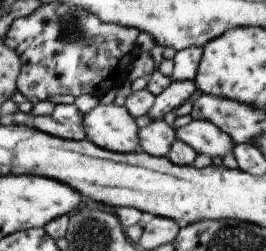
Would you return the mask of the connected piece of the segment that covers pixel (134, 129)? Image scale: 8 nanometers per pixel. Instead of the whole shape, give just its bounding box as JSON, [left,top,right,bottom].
[83,104,138,154]

